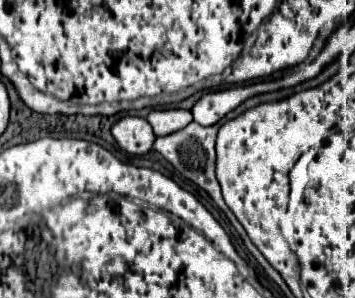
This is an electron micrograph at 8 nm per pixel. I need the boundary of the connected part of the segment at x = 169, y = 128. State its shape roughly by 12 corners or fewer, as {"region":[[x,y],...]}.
{"region":[[151,110],[147,122],[155,136],[185,128],[189,110]]}

